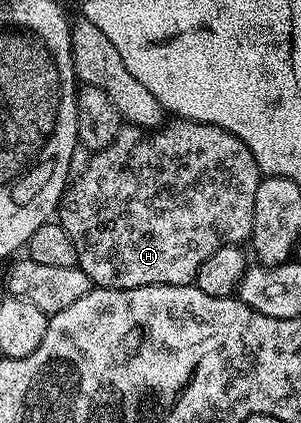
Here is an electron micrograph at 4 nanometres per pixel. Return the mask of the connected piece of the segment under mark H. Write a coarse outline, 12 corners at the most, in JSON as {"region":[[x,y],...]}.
{"region":[[194,120],[132,126],[59,205],[98,288],[193,284],[263,174]]}

